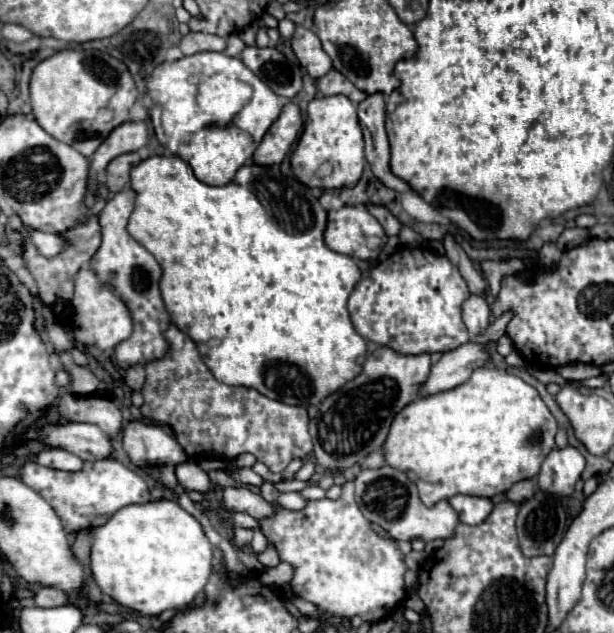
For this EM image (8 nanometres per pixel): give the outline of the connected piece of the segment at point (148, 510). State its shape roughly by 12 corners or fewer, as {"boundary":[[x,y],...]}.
{"boundary":[[177,501],[93,529],[99,589],[141,615],[185,607],[213,573]]}

